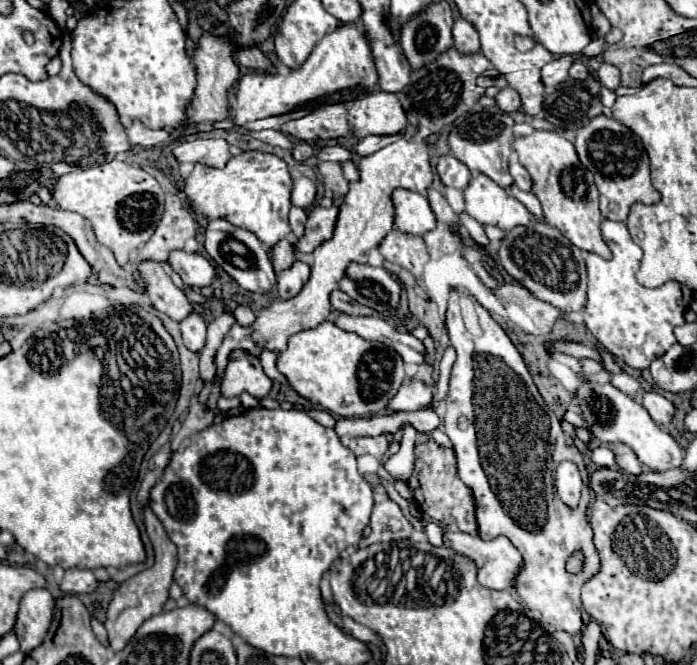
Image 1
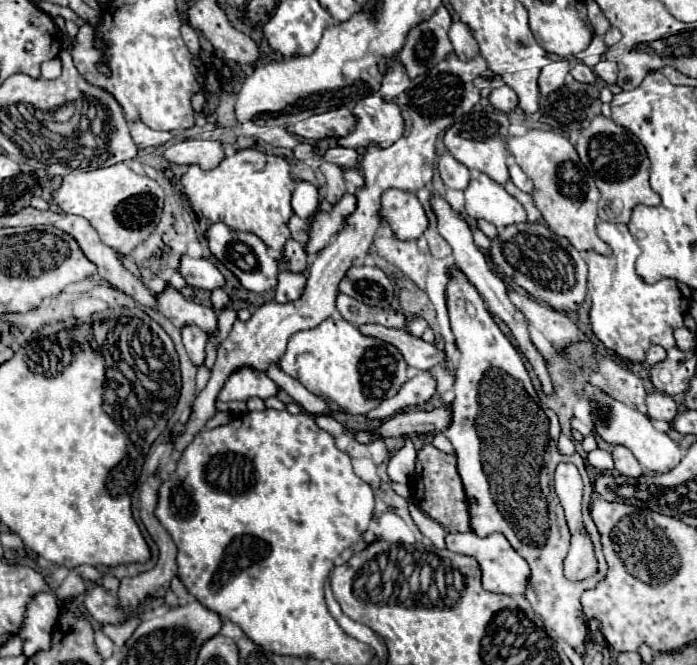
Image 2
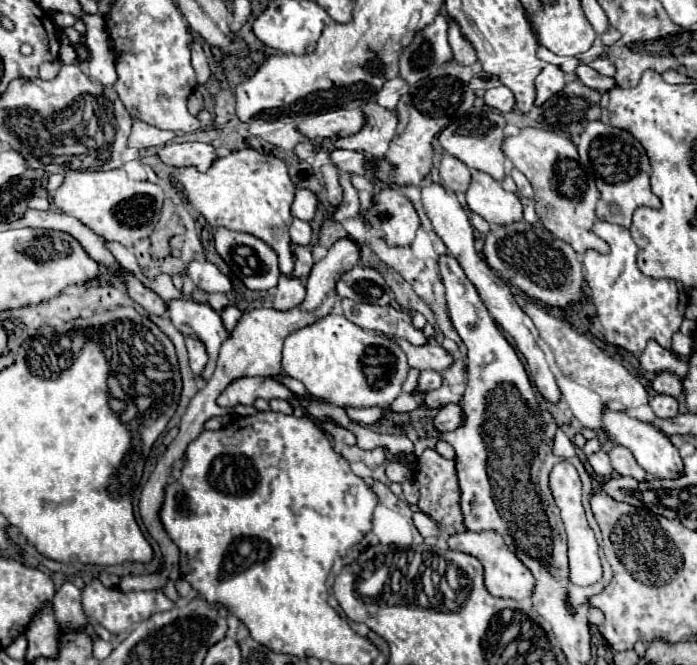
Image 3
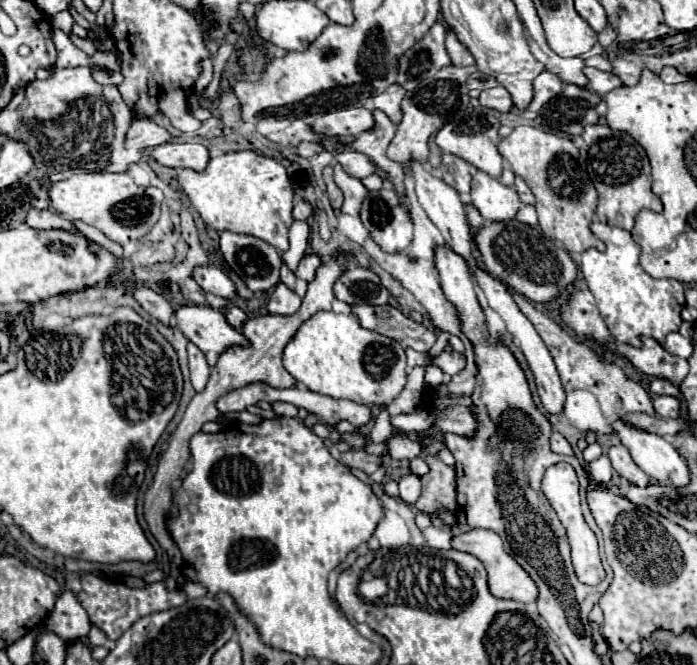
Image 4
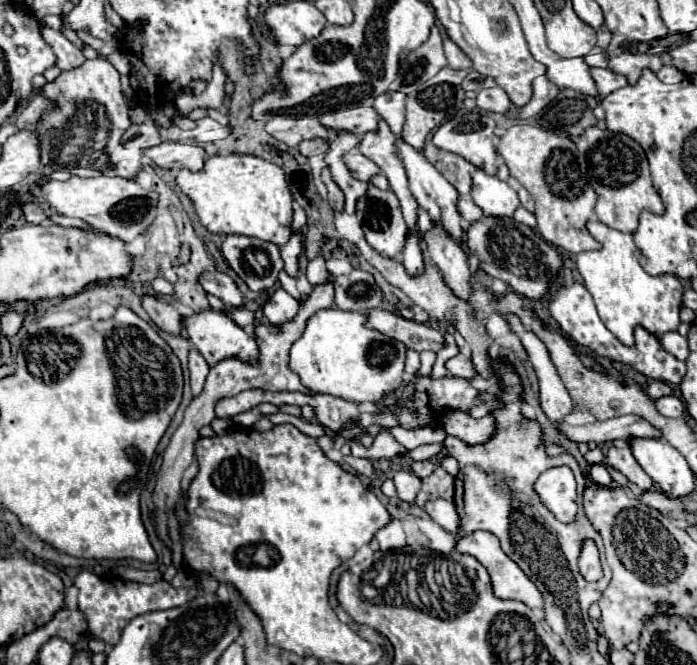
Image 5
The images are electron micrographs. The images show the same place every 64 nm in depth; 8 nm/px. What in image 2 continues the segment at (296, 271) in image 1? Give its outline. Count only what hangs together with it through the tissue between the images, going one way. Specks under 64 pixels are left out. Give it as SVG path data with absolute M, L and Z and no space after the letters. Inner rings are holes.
M280 272L278 274L278 286L276 286L276 302L286 304L294 302L304 292L304 280L306 274L294 274L294 272Z

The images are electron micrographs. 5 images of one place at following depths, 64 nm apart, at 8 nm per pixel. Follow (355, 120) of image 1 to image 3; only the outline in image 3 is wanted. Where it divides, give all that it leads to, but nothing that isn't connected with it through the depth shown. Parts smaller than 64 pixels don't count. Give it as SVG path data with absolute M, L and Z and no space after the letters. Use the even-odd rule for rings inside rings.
M368 102L362 112L368 116L368 124L356 136L340 138L336 148L356 150L376 160L384 160L388 144L396 136L398 116L386 108L380 108L376 102Z

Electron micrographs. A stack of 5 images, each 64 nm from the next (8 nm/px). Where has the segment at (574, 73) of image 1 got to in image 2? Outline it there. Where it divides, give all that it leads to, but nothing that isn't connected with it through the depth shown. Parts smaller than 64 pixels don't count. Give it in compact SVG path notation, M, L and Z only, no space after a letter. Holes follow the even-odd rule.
M576 62L576 66L570 70L570 74L572 74L578 82L584 82L584 84L598 84L598 76L594 74L594 70L588 68L588 66L582 64L582 62Z

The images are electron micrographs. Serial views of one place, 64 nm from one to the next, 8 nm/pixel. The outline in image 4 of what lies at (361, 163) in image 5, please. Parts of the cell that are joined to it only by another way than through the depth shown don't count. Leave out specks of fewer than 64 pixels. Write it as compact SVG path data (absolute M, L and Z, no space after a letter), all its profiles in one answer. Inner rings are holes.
M340 150L340 152L334 154L334 158L354 178L366 178L366 176L370 176L378 170L372 164L372 160L368 160L368 156L360 154L360 152L354 152L354 150Z

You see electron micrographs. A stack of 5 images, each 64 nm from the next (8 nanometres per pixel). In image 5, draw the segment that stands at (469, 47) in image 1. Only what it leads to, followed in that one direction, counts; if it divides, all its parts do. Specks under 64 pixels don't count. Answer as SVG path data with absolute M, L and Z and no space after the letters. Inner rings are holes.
M444 36L444 56L448 60L448 66L454 70L466 70L472 66L472 60L468 60L468 56L464 56L464 52L460 52L460 48L456 48L456 44L452 44L452 40L448 40Z

